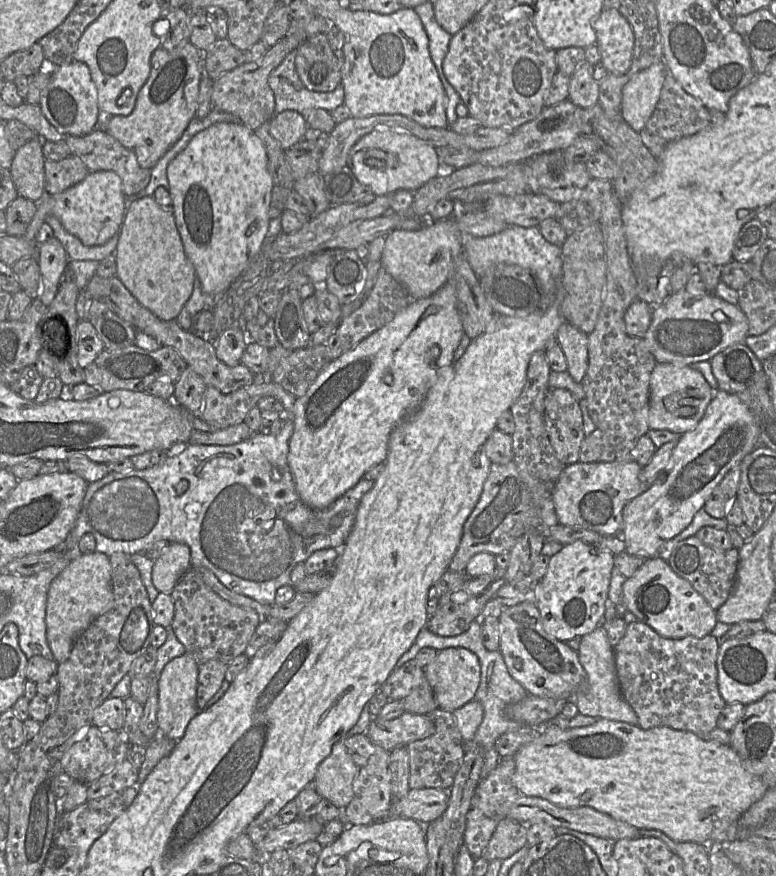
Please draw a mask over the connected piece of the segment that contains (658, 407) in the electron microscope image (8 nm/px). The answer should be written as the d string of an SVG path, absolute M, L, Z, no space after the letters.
M656 363L650 376L649 429L668 430L678 435L691 431L702 419L713 394L703 375L691 366Z

